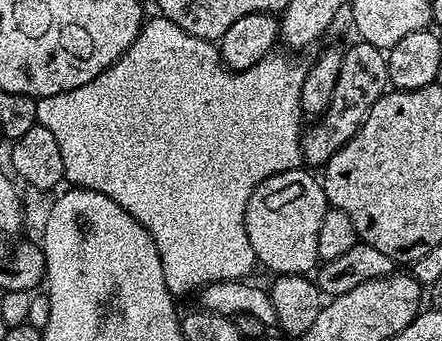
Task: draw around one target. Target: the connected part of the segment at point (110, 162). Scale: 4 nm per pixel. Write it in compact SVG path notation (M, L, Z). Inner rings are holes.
M164 17L146 18L141 24L141 34L115 62L99 77L95 77L87 85L79 89L71 89L63 93L55 93L37 100L37 122L40 126L51 129L55 141L59 141L59 153L63 153L64 182L66 184L91 189L111 197L115 205L123 205L147 233L155 241L159 249L159 261L163 261L163 281L167 281L167 289L175 297L189 295L192 291L200 292L202 288L213 282L225 282L228 279L248 280L253 267L258 266L255 249L251 249L251 241L247 241L245 228L245 210L251 193L264 179L280 171L292 171L302 162L301 137L303 134L303 116L299 105L299 89L303 89L303 77L307 70L306 60L296 59L296 54L277 55L270 53L263 57L251 69L246 71L230 71L221 59L216 42L191 37L175 21Z

